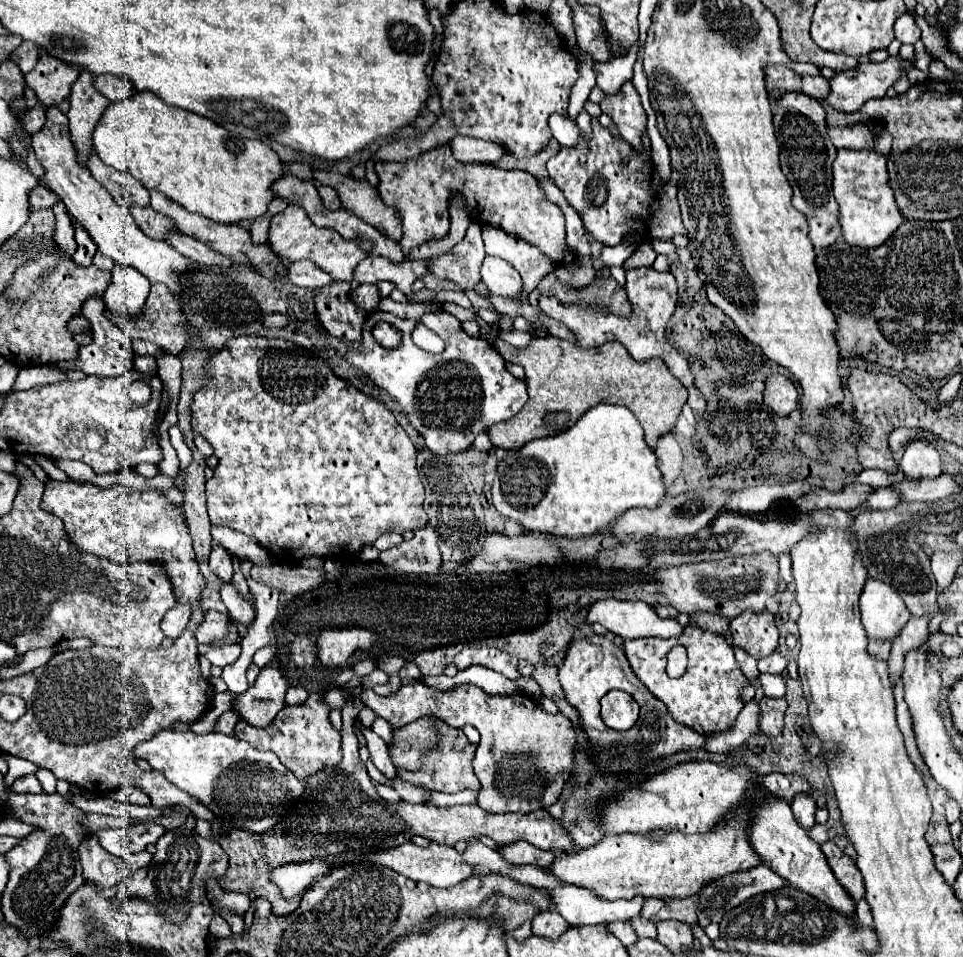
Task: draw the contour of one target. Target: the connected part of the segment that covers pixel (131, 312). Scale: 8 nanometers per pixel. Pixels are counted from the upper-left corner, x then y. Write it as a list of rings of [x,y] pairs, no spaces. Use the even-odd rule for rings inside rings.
[[[117,264],[113,268],[111,284],[103,292],[103,302],[113,314],[137,318],[143,314],[149,290],[151,282],[147,282],[147,278],[139,270]]]

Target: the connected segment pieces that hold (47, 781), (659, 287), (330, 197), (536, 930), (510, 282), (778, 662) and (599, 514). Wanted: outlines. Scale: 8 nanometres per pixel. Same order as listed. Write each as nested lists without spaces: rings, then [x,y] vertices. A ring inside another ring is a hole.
[[[40,769],[35,773],[35,776],[46,794],[53,794],[56,792],[56,777],[51,771]]]
[[[633,268],[633,270],[627,270],[625,290],[627,290],[629,302],[633,304],[631,318],[619,318],[619,316],[609,314],[609,312],[597,312],[597,310],[579,308],[579,306],[563,306],[553,296],[541,296],[539,306],[547,316],[563,322],[573,332],[575,342],[581,348],[597,348],[597,346],[603,346],[605,342],[617,340],[639,362],[655,358],[655,356],[661,358],[669,366],[669,372],[675,378],[679,378],[681,384],[687,388],[687,392],[689,392],[687,404],[693,408],[693,412],[697,416],[701,416],[705,410],[705,398],[693,386],[693,374],[689,370],[689,364],[687,364],[685,356],[681,352],[677,352],[665,340],[665,326],[667,326],[667,322],[677,306],[677,280],[675,280],[675,276],[671,272],[657,272],[653,268]]]
[[[321,186],[321,188],[319,188],[319,194],[321,194],[323,206],[325,206],[327,210],[339,210],[339,208],[341,208],[341,202],[339,202],[339,196],[337,196],[335,190]]]
[[[549,910],[547,914],[537,914],[533,918],[533,934],[539,938],[549,938],[549,940],[559,940],[559,936],[569,928],[569,924],[565,922],[565,918],[555,912]]]
[[[485,256],[481,266],[481,280],[491,294],[499,296],[517,296],[521,292],[519,272],[505,260],[495,256]]]
[[[775,650],[771,656],[759,660],[759,672],[769,672],[769,674],[781,674],[787,668],[787,660]]]
[[[597,404],[589,408],[575,426],[559,436],[531,440],[521,450],[513,450],[497,466],[493,480],[493,506],[499,514],[521,522],[531,532],[549,532],[555,536],[579,538],[607,528],[627,508],[657,508],[667,488],[657,468],[657,454],[645,444],[637,418],[617,404]]]

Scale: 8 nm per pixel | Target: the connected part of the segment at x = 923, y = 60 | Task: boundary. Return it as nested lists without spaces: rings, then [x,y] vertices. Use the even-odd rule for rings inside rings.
[[[919,39],[914,44],[914,50],[915,50],[915,64],[914,66],[921,71],[923,71],[927,78],[930,78],[929,74],[929,64],[931,61],[931,58],[927,55],[925,52],[925,47],[921,39]]]

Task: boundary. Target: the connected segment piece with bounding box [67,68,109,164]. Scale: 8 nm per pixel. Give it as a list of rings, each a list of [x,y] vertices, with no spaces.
[[[83,68],[79,78],[73,84],[71,110],[67,112],[71,139],[81,164],[85,164],[89,152],[93,152],[91,134],[93,134],[93,128],[99,122],[99,118],[107,106],[109,106],[109,98],[105,98],[93,86],[93,74],[89,74]]]

